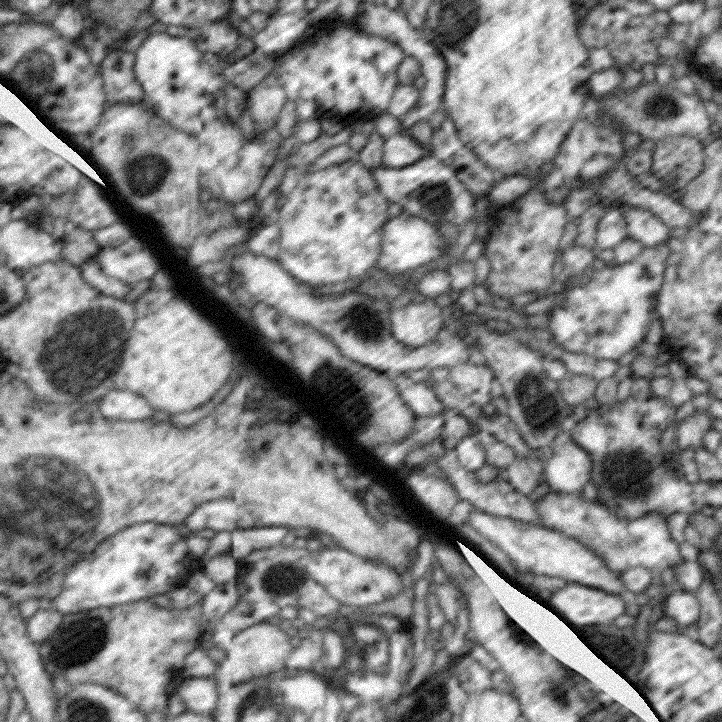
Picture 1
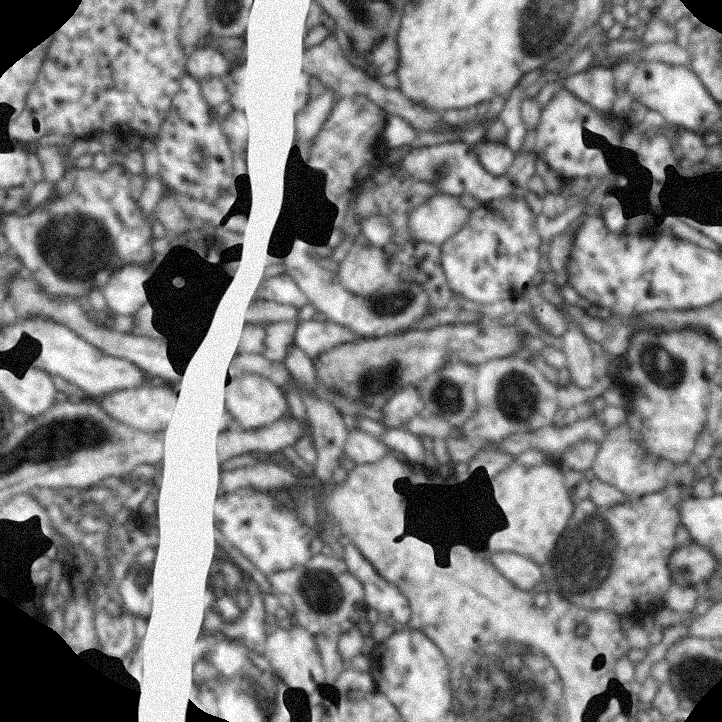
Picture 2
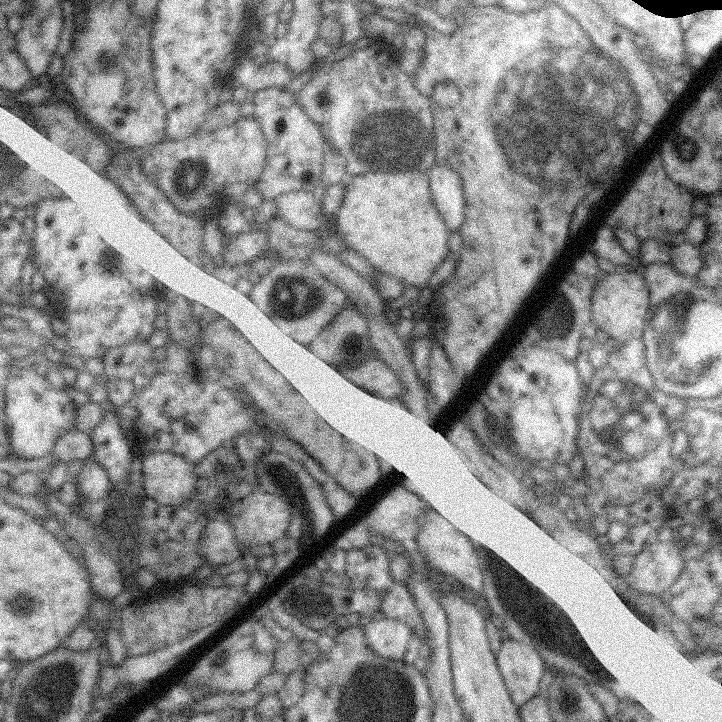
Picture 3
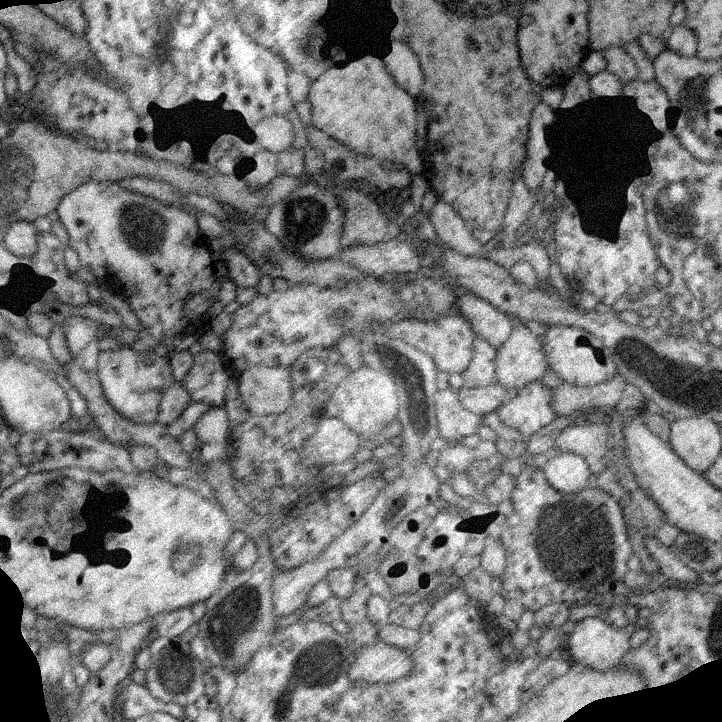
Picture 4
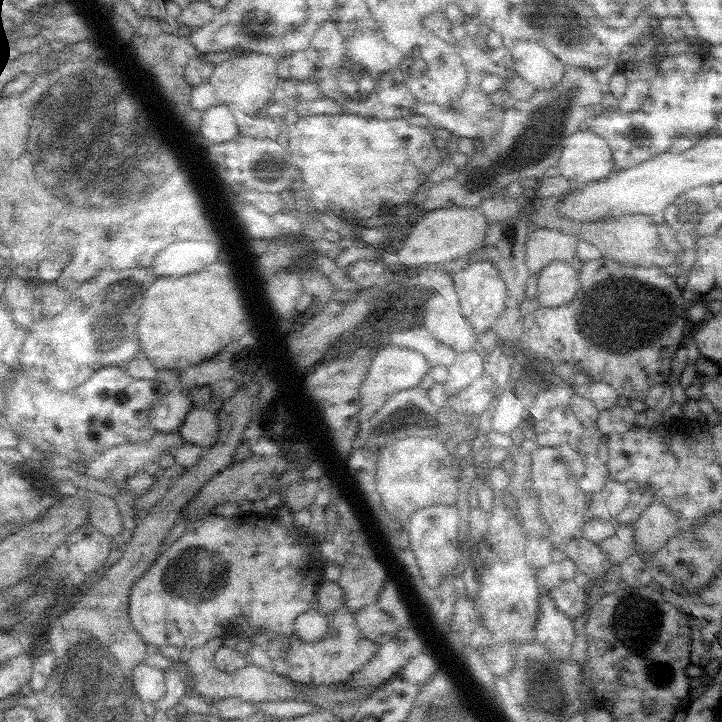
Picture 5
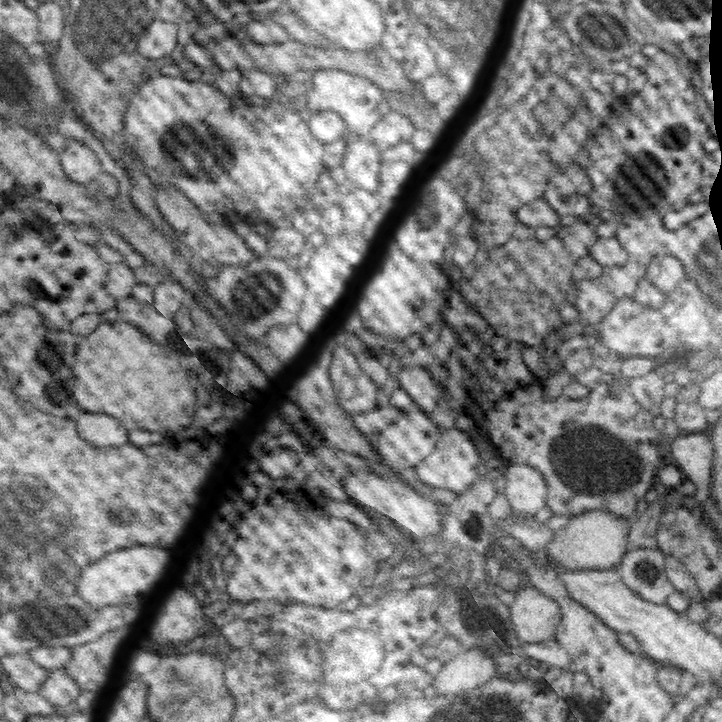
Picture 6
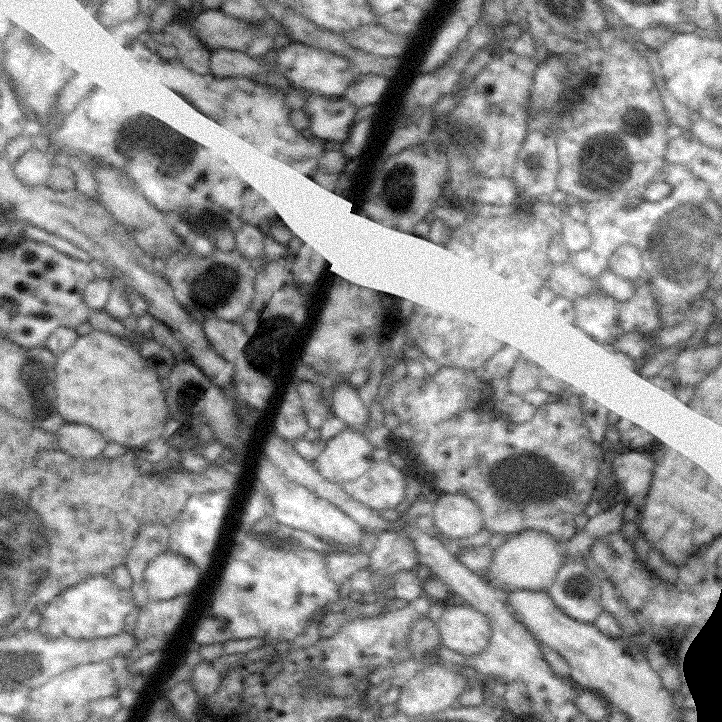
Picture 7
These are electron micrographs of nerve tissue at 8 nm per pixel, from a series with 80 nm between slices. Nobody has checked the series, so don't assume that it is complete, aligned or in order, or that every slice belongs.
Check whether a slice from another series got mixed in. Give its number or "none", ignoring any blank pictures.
none

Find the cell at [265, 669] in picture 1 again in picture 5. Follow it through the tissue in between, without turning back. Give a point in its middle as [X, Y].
[245, 83]

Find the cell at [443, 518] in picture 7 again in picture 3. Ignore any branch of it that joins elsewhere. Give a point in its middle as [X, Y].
[389, 637]

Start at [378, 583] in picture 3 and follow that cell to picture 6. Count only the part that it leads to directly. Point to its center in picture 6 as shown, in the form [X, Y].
[453, 466]

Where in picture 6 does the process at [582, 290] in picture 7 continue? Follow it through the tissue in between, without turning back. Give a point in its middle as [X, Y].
[593, 299]

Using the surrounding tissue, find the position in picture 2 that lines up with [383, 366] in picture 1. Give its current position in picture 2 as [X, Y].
[363, 328]

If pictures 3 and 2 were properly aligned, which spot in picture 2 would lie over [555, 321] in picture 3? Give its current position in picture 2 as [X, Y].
[315, 591]

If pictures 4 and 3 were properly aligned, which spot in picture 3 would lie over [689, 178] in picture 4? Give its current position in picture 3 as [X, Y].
[640, 390]

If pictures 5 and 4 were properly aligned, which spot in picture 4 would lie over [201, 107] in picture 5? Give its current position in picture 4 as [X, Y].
[615, 63]

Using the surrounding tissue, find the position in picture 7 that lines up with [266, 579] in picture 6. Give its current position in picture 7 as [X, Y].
[229, 617]

